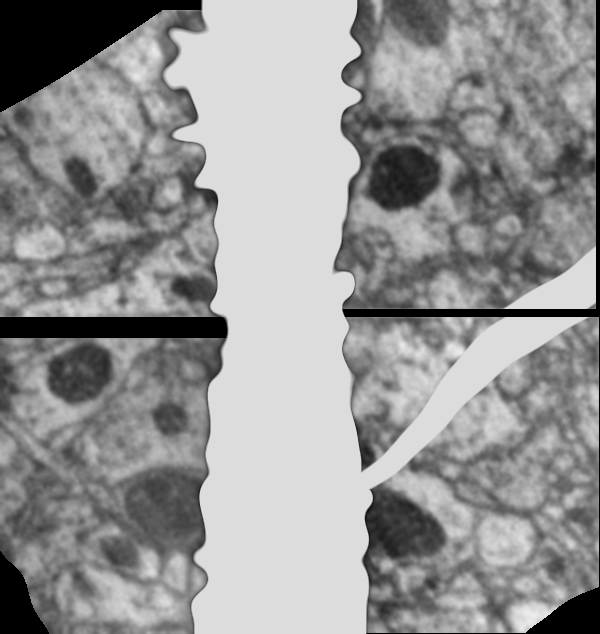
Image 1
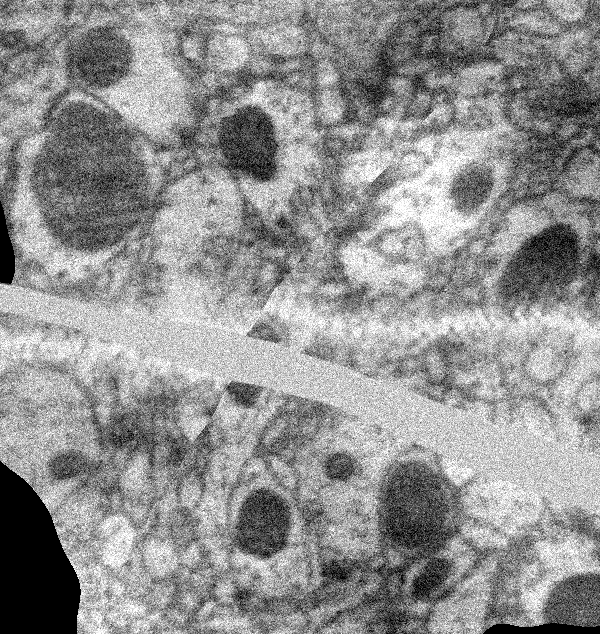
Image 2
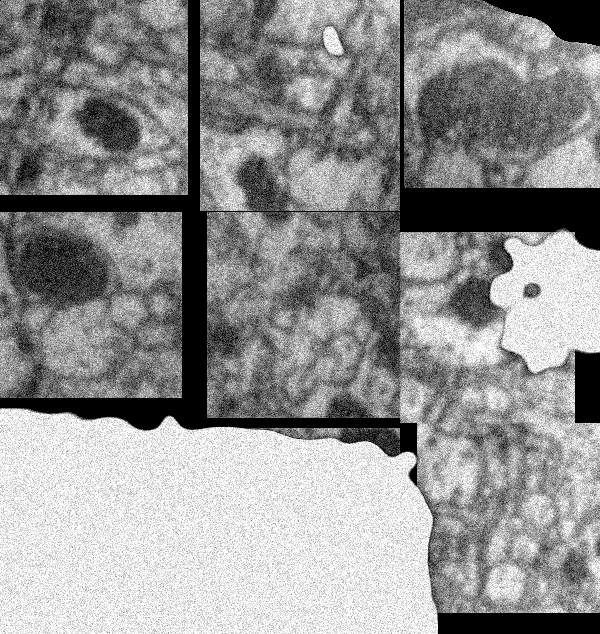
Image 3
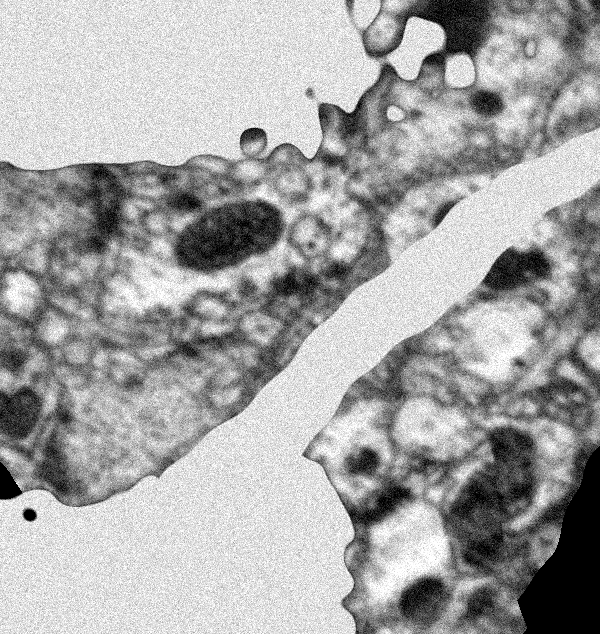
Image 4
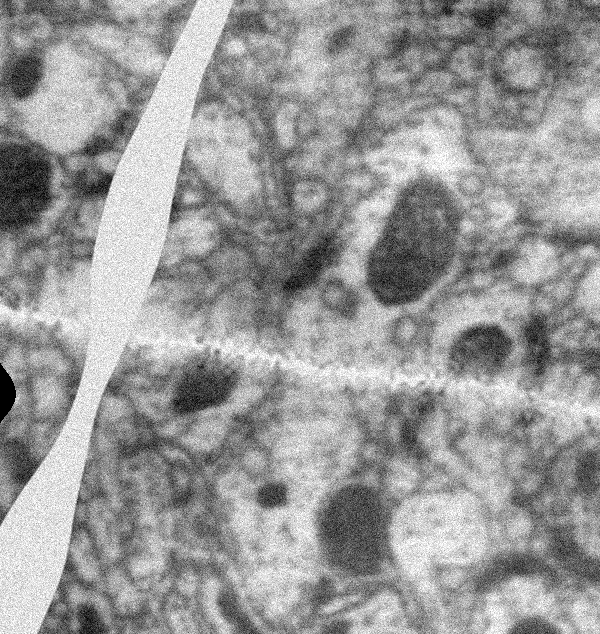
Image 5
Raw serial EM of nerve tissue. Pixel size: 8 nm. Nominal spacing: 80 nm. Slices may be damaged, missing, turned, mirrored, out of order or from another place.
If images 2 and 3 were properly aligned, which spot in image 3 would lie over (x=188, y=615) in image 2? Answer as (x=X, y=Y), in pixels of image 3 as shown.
(x=51, y=23)

